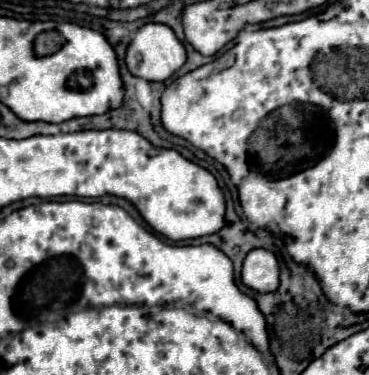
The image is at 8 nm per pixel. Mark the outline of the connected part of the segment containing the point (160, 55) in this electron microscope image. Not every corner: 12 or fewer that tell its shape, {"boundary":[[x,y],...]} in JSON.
{"boundary":[[166,24],[140,26],[126,48],[128,70],[170,78],[186,50]]}

